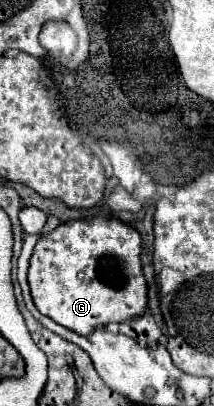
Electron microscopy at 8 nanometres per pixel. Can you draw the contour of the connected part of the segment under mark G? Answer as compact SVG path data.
M93 216L65 222L51 234L43 234L35 246L29 266L29 286L35 306L57 324L87 336L109 322L125 322L147 310L147 280L141 270L141 234L115 216Z

